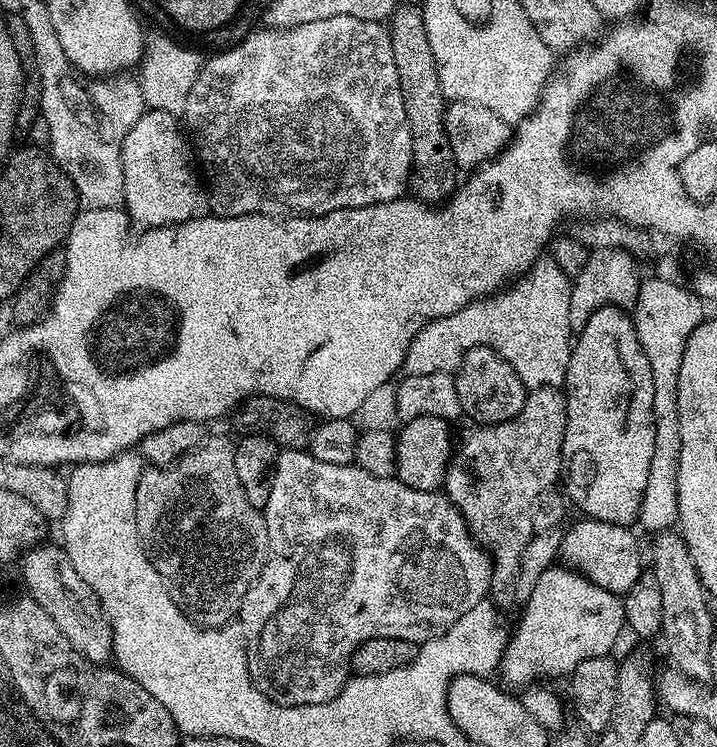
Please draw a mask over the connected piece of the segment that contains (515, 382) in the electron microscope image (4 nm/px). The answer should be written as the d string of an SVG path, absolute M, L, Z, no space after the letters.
M471 348L465 352L460 367L454 373L454 396L458 408L477 425L501 424L518 414L524 405L526 389L518 374L493 348Z

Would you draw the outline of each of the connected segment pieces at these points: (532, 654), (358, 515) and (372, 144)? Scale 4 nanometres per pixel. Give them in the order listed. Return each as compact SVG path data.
M567 566L544 569L523 608L520 625L517 626L516 633L512 632L507 637L504 657L500 660L498 676L501 676L499 679L505 685L532 686L539 681L536 680L539 676L567 677L578 665L586 662L586 658L609 655L613 651L611 648L615 646L616 639L620 636L620 631L624 632L626 628L623 599L610 590L602 590L602 586L590 582L585 576L573 572Z
M284 450L277 455L276 466L272 469L272 485L270 498L262 509L264 525L268 535L268 557L262 566L262 574L246 590L246 598L242 598L242 606L238 613L238 623L244 635L244 649L248 673L254 686L266 698L282 706L302 706L303 704L321 704L335 698L344 689L350 679L350 665L354 650L364 640L370 638L402 638L423 642L441 636L447 628L454 626L466 610L485 599L484 596L492 584L492 561L487 552L472 539L471 532L460 511L452 504L447 495L439 491L427 492L414 490L402 481L391 476L378 478L355 463L335 464L334 462L318 462L307 450Z
M335 16L293 28L263 31L246 37L241 44L236 44L209 60L207 57L198 78L194 78L194 86L190 86L190 98L186 98L182 120L187 131L194 137L194 148L206 177L211 211L218 216L249 216L259 212L263 216L324 216L327 212L343 208L361 208L401 199L409 187L412 175L412 135L410 122L406 122L406 106L402 98L402 86L398 82L398 66L394 66L394 46L388 36L388 28L374 20Z

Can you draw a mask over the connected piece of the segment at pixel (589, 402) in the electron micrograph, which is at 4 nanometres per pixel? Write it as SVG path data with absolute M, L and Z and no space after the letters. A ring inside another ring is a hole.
M606 305L604 308L594 310L589 321L586 322L585 328L575 337L562 391L566 400L566 434L562 442L560 467L562 469L562 488L567 499L571 503L573 500L584 511L581 513L585 517L611 524L635 525L640 515L642 498L646 490L646 478L650 474L650 458L654 458L654 378L650 370L650 362L642 350L642 342L638 342L638 330L634 326L631 315L625 309Z

